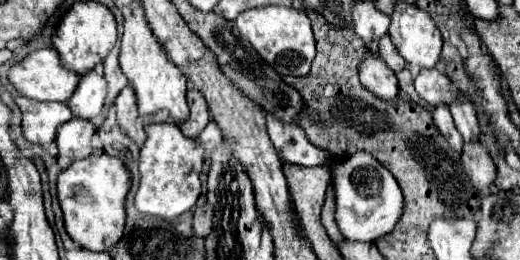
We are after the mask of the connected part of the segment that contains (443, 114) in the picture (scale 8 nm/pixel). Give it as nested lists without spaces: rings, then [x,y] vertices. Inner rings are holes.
[[[436,107],[432,111],[432,117],[434,117],[434,123],[440,129],[440,133],[450,143],[450,147],[454,147],[456,151],[462,151],[462,143],[464,141],[462,141],[462,135],[458,133],[458,129],[454,127],[454,121],[452,121],[452,115],[450,115],[448,107]]]

